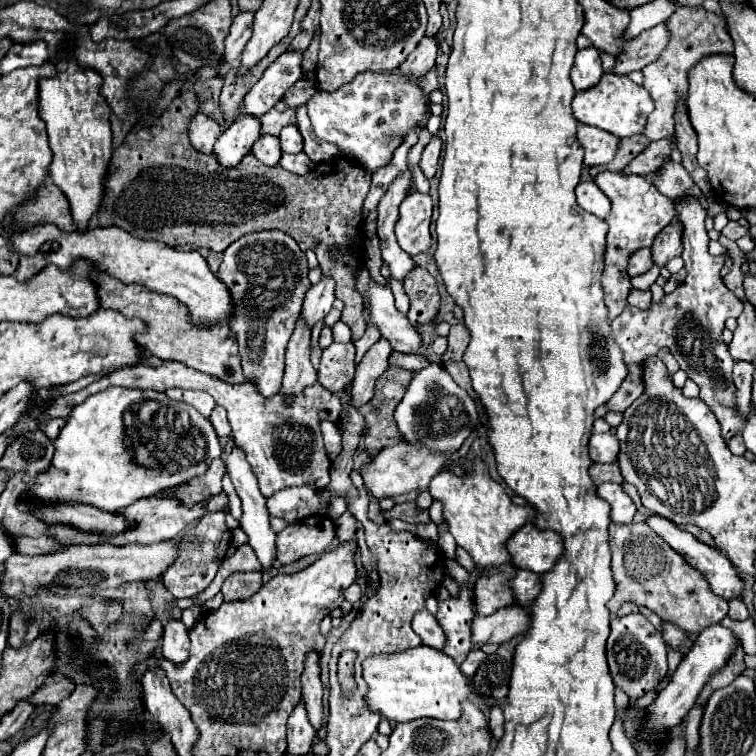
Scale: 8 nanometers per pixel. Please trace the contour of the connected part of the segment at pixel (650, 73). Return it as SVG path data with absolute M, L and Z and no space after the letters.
M679 6L673 16L667 20L667 26L673 34L673 40L669 42L669 48L659 56L657 62L647 64L643 68L645 80L643 88L651 94L655 102L655 110L649 114L649 120L645 124L643 134L649 136L649 140L661 140L675 134L675 112L677 104L687 100L687 88L689 88L689 70L699 64L703 58L713 54L733 54L733 40L727 32L725 22L715 16L713 12L707 12L705 8L685 8Z

